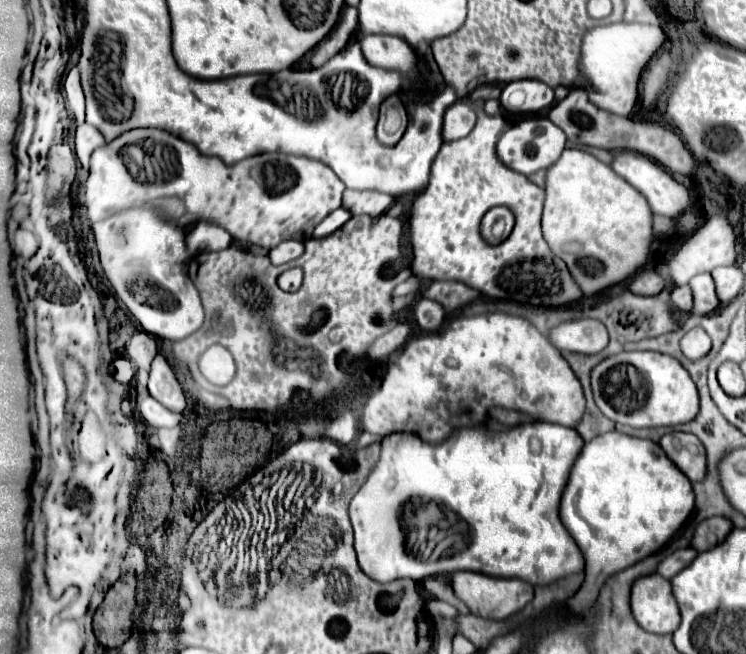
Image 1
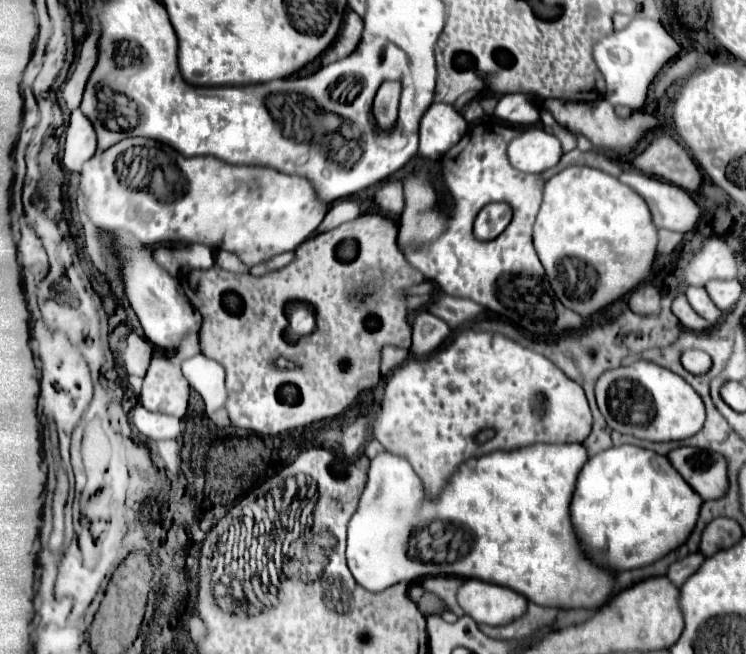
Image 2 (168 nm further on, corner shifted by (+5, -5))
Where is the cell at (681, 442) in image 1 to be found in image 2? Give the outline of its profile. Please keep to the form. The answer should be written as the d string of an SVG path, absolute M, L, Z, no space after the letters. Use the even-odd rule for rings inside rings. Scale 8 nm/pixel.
M683 446L673 450L669 460L705 502L725 496L725 486L729 486L729 480L727 462L721 458L721 454Z

